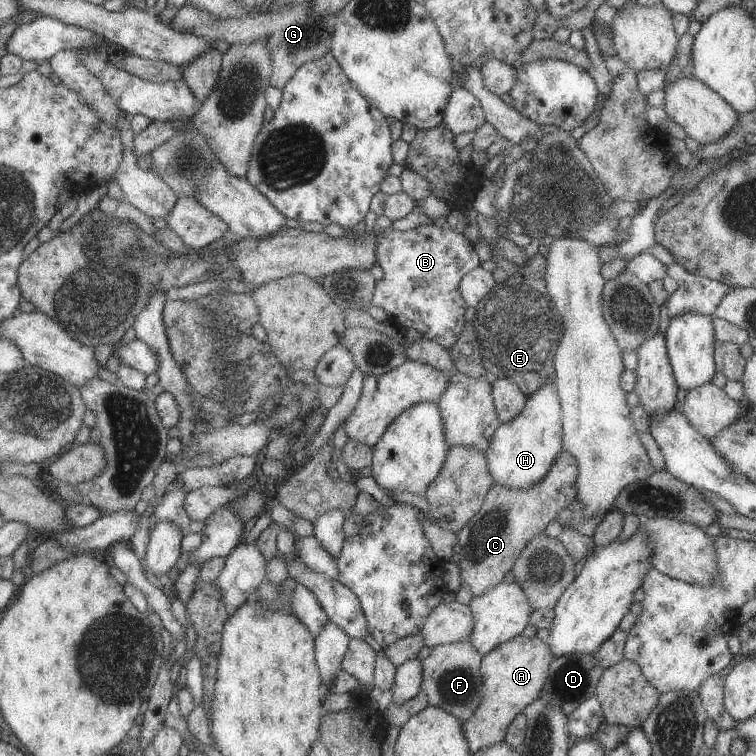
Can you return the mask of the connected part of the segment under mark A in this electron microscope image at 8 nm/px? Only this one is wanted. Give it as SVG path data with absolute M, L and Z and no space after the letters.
M521 634L498 644L482 656L479 667L482 675L482 699L473 716L461 722L471 753L503 742L509 723L541 694L550 660L553 659L547 642Z

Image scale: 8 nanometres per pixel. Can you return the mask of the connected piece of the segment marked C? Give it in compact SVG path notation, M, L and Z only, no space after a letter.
M562 450L541 480L525 488L510 489L495 482L491 485L481 508L456 532L461 547L458 552L460 560L457 562L460 580L469 586L472 596L487 592L500 583L501 578L512 570L523 547L533 537L543 533L545 526L556 518L557 513L576 498L576 476L576 461Z

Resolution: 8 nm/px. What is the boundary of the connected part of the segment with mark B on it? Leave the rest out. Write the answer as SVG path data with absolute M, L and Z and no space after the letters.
M432 222L417 225L406 231L393 230L392 226L384 228L376 236L374 255L376 264L381 267L382 276L381 279L376 280L371 306L381 308L389 318L395 318L395 322L401 328L415 330L423 338L436 342L445 350L449 350L465 324L463 312L467 306L458 287L460 280L467 272L479 266L479 260L473 247L473 243L465 235L453 232L449 228L439 228Z

